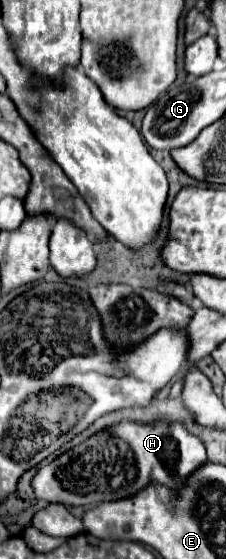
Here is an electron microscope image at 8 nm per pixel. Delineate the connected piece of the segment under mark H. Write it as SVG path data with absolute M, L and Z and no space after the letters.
M156 419L152 423L120 421L108 429L96 431L80 445L40 467L30 485L42 501L94 507L102 501L130 497L150 481L180 489L186 477L204 461L206 449L202 439L192 435L186 425L176 419Z

